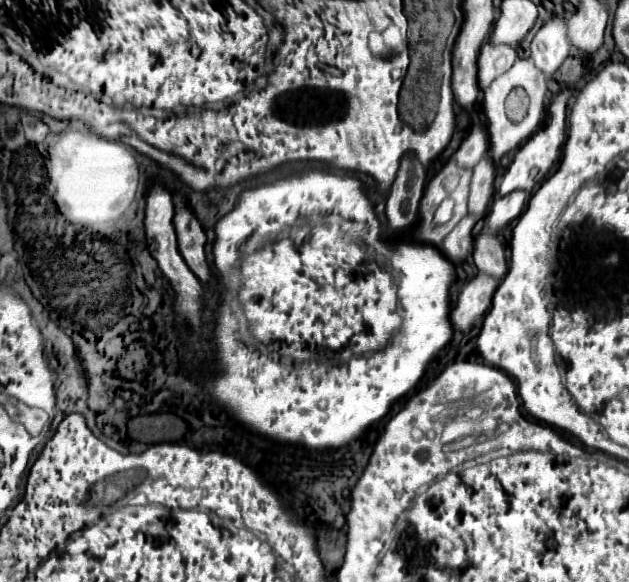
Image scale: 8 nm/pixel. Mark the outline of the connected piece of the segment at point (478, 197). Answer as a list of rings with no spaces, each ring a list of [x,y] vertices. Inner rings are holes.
[[[484,155],[484,159],[478,161],[474,167],[474,177],[470,183],[470,199],[468,199],[468,211],[484,217],[486,207],[494,195],[494,177],[496,177],[496,167],[494,161]]]

